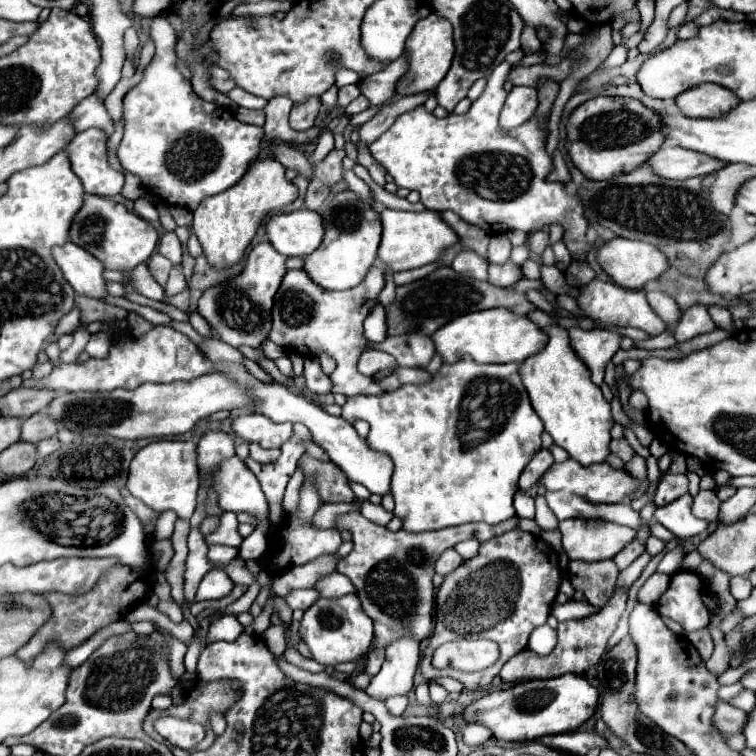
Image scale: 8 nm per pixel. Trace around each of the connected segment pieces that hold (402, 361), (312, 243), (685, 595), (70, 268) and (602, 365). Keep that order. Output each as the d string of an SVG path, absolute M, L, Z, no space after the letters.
M421 334L393 336L381 343L369 342L366 349L383 350L395 356L399 366L409 366L409 368L427 368L427 364L431 362L435 354L435 346L431 338L421 336Z
M313 210L273 214L267 222L267 238L283 256L309 256L321 246L323 236L323 218Z
M675 572L669 588L657 602L661 616L679 622L685 630L699 630L709 624L709 612L701 600L701 580L693 572Z
M65 242L63 246L55 246L53 258L61 268L65 280L73 286L73 290L81 296L89 296L101 300L107 296L105 280L103 280L103 264L89 256L83 248L77 248L73 242Z
M579 326L569 328L569 336L571 336L573 350L581 356L581 360L591 370L593 382L601 386L607 362L621 348L619 344L623 336L615 330L601 330L601 328L587 332L587 330L581 330Z

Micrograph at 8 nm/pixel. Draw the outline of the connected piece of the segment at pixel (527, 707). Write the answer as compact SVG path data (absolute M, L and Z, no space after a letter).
M563 674L547 680L519 682L509 690L491 692L465 708L467 722L479 722L493 730L493 736L507 742L527 742L547 734L573 732L587 722L599 706L599 690L577 674Z

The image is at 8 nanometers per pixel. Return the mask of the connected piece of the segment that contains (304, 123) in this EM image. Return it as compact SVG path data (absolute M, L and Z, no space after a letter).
M309 100L309 104L301 104L301 106L293 106L291 110L291 118L289 118L289 124L295 128L295 130L307 130L315 124L315 116L319 112L319 106L321 106L321 100Z

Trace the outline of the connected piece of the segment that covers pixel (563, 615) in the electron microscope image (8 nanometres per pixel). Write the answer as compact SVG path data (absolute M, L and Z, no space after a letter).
M569 600L567 604L555 604L555 606L553 606L553 616L555 616L559 622L565 622L565 620L583 620L583 618L589 618L589 616L597 614L599 610L601 610L601 608L591 606L589 602Z

